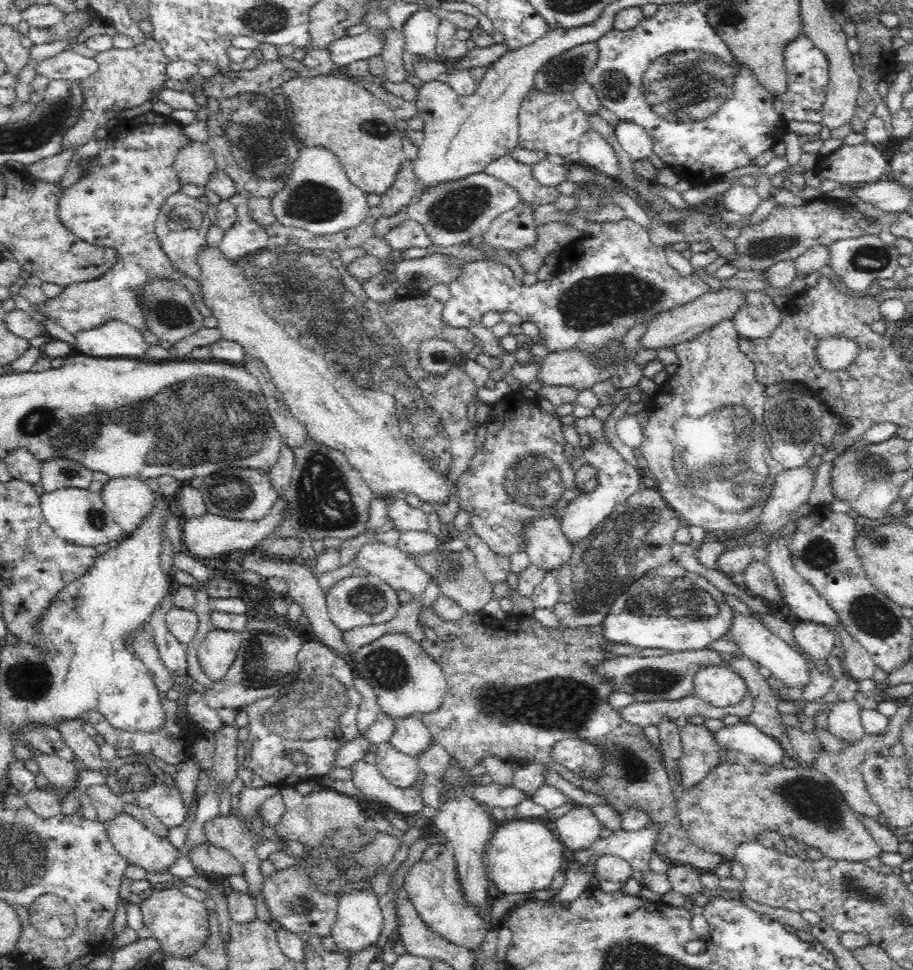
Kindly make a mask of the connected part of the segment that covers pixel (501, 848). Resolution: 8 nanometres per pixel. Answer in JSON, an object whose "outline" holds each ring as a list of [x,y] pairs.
{"outline":[[[513,818],[497,823],[485,853],[488,877],[506,894],[546,890],[556,873],[565,868],[569,857],[563,843],[541,819]]]}

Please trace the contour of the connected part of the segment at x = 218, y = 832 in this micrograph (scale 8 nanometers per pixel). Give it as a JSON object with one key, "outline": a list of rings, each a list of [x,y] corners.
{"outline":[[[230,814],[218,815],[204,823],[204,834],[207,842],[230,851],[230,854],[240,862],[243,868],[243,877],[248,884],[248,892],[251,897],[261,892],[263,878],[260,870],[261,861],[256,854],[256,847],[252,842],[252,836],[244,830],[243,823],[238,817]]]}

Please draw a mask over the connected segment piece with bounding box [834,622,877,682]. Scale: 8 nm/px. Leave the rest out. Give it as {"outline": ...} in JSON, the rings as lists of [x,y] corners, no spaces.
{"outline":[[[842,622],[834,630],[844,648],[844,655],[841,657],[844,672],[849,677],[854,678],[856,682],[872,678],[877,666],[870,653],[850,636]]]}

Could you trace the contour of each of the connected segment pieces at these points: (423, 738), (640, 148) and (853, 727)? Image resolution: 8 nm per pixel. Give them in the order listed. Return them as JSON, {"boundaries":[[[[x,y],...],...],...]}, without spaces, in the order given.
{"boundaries":[[[[406,717],[398,720],[389,743],[405,755],[414,758],[432,742],[433,736],[427,726],[418,717]]],[[[622,121],[616,126],[615,134],[622,149],[632,158],[633,162],[648,160],[654,154],[652,138],[644,127]]],[[[843,695],[842,701],[836,701],[827,715],[829,731],[848,742],[849,746],[860,740],[866,731],[860,723],[860,711],[863,708],[854,700],[854,696]]]]}

